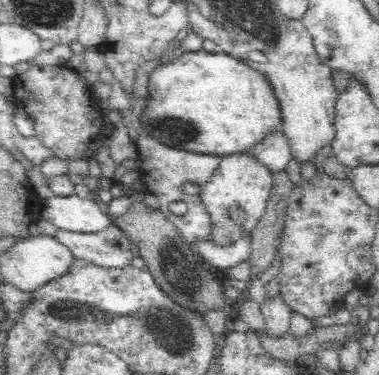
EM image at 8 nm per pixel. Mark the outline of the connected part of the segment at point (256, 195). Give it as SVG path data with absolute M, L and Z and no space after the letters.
M235 152L220 157L216 173L200 192L202 201L213 218L216 244L226 246L238 240L242 234L251 234L258 217L264 214L274 182L273 171L254 153Z

